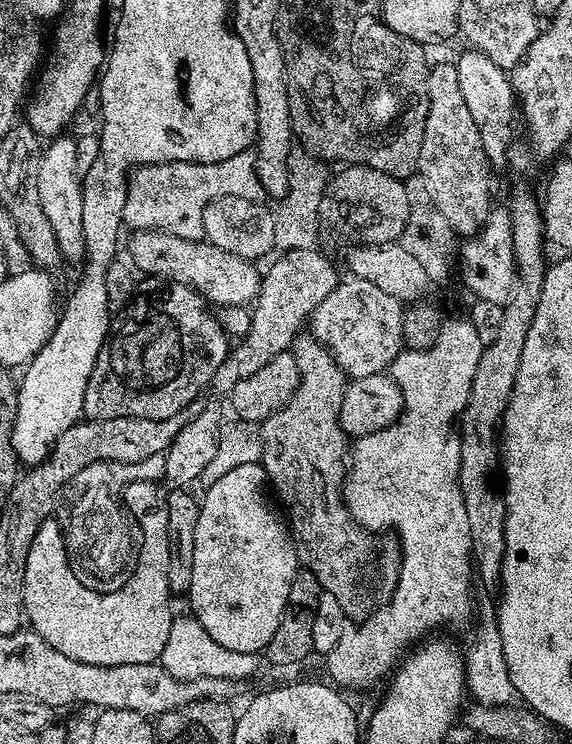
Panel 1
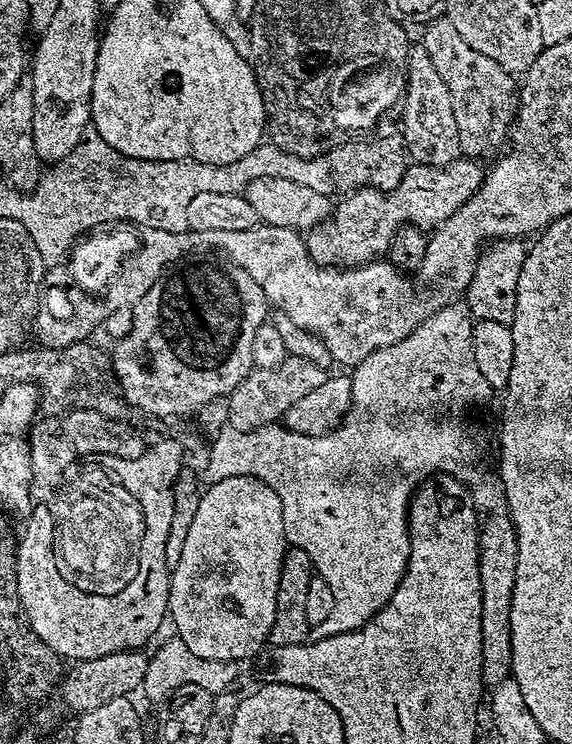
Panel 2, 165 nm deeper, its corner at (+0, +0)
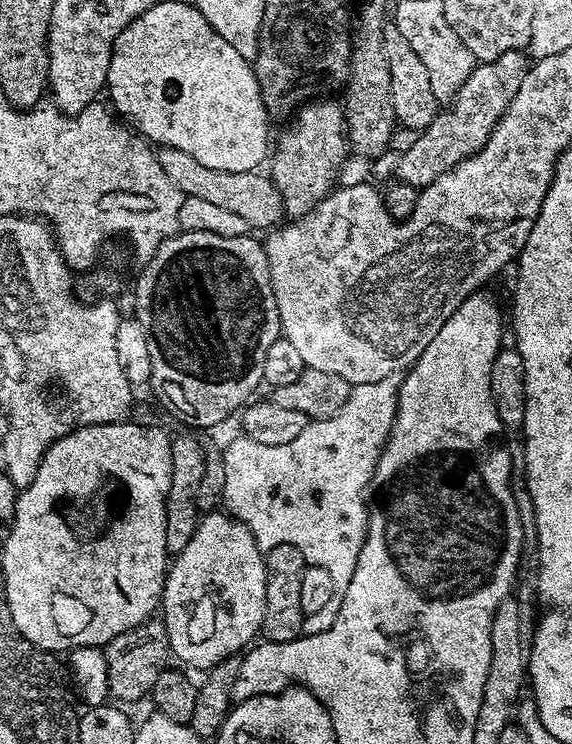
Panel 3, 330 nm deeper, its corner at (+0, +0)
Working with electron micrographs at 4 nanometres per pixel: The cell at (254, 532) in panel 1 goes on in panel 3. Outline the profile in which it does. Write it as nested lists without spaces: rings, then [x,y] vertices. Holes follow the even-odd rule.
[[[212,512],[197,523],[194,538],[186,542],[186,550],[175,553],[164,578],[162,619],[168,635],[168,647],[171,655],[181,660],[181,665],[189,664],[184,665],[189,669],[207,670],[222,662],[222,658],[243,653],[261,635],[264,627],[268,577],[265,553],[260,551],[254,542],[254,534],[250,534],[242,521],[220,512]]]

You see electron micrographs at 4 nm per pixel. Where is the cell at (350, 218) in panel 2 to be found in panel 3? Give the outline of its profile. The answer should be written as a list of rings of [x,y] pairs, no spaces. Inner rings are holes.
[[[523,51],[507,52],[493,60],[477,63],[476,67],[472,69],[470,78],[466,78],[466,82],[458,90],[456,99],[445,107],[448,109],[445,112],[444,109],[437,111],[434,122],[430,122],[430,126],[417,135],[420,137],[408,149],[400,152],[395,175],[410,186],[423,190],[430,182],[434,182],[434,178],[446,174],[446,170],[458,166],[458,162],[462,162],[473,156],[478,150],[482,150],[482,146],[486,146],[494,126],[506,114],[510,102],[514,102],[514,94],[518,94],[518,86],[522,86],[522,78],[526,78],[529,67],[529,57]]]

